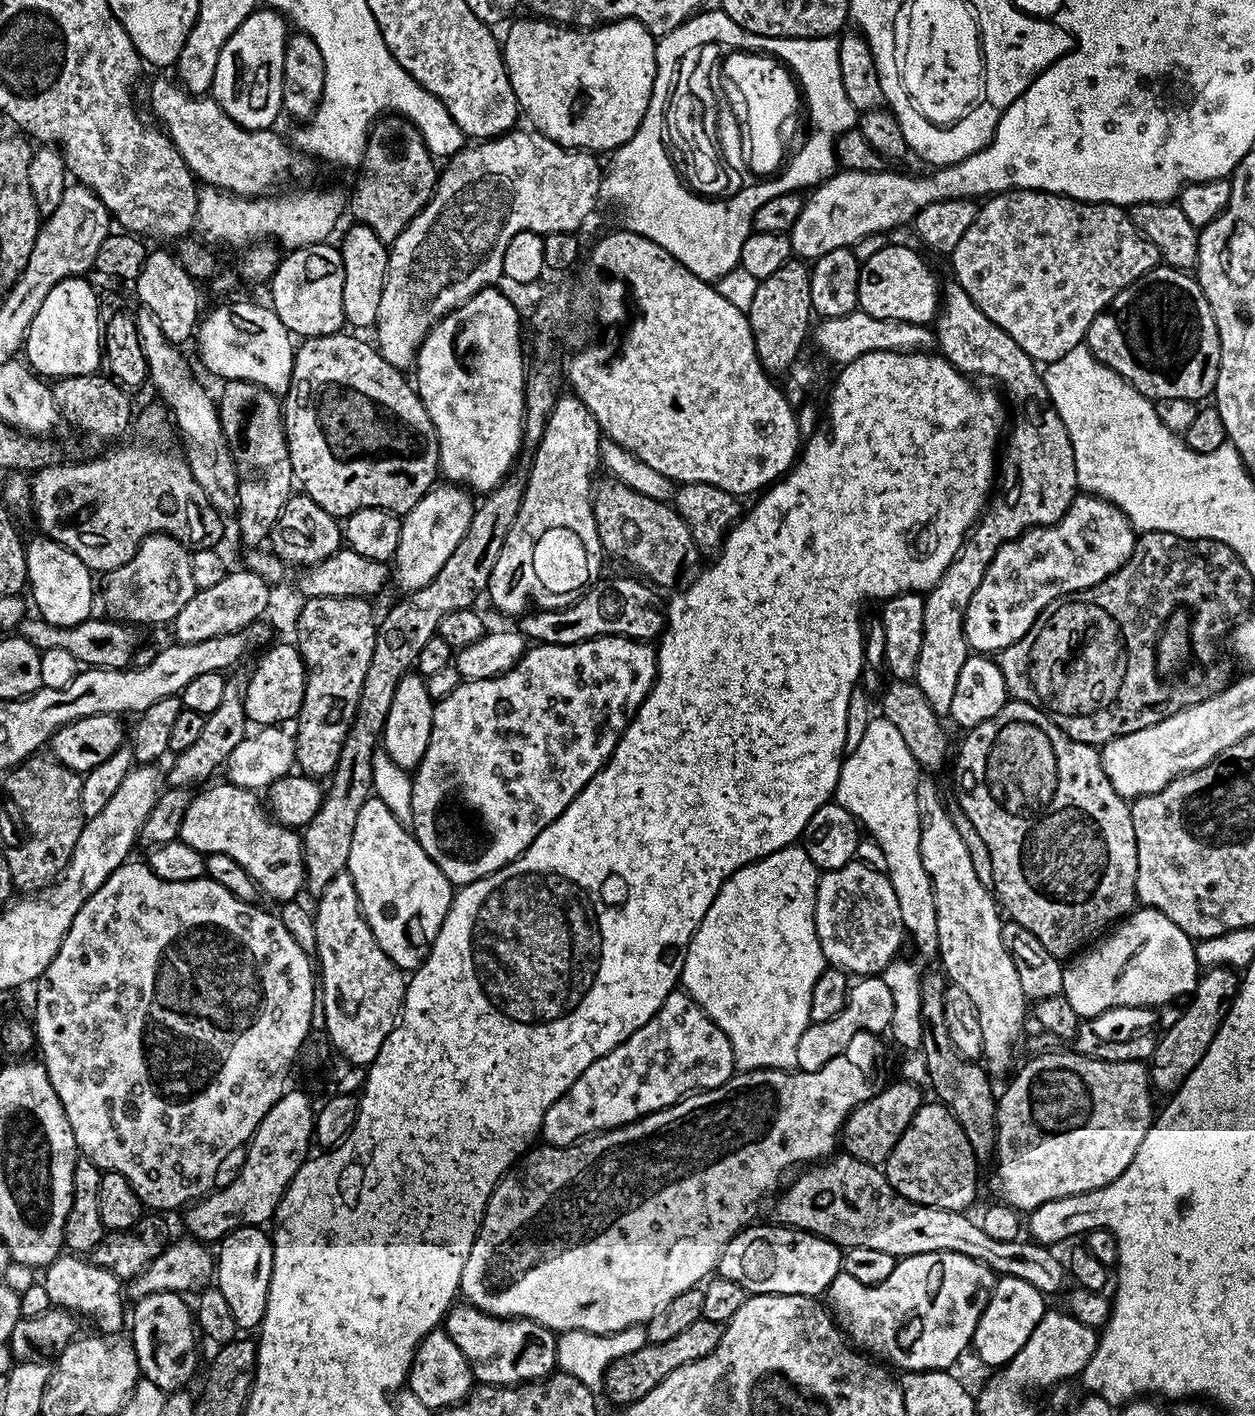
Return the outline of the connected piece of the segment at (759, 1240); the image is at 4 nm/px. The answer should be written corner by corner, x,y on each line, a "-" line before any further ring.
775,1222
769,1224
753,1223
743,1228
722,1250
718,1265
718,1274
728,1278
730,1282
738,1282
745,1293
753,1296
777,1296
778,1294
794,1294
795,1296
819,1297
827,1293
830,1282
842,1270
842,1250
834,1242
821,1236
804,1232
801,1228
789,1228

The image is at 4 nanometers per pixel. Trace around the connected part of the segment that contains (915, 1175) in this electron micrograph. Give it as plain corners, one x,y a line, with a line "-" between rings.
939,1102
931,1103
921,1103
918,1114
906,1126
906,1134
898,1138
898,1146
894,1146
882,1171
892,1189
910,1202
964,1212
976,1200
978,1163
955,1114

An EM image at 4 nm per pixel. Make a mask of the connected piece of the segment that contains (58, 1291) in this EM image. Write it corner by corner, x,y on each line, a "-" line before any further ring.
61,1254
43,1269
42,1276
49,1305
65,1308
67,1312
74,1312
80,1318
92,1316
93,1322
96,1323
95,1331
100,1334
116,1334
123,1324
125,1327
126,1304
124,1308
122,1282
117,1276
110,1274
110,1270
94,1266
91,1259
80,1254

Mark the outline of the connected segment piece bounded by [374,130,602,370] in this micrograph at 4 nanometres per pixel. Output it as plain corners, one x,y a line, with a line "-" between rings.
513,130
505,132
502,136
497,136
491,140
473,143
471,146
465,146
443,165
439,173
435,188
432,189
426,206
421,212
413,218
398,234
396,241
390,245
388,253
388,273
384,279
384,289
382,290
382,302
378,302
378,318
374,325
374,343
379,348
382,358
390,362
390,366
401,370
408,370
413,367
416,352
420,348
420,343
428,336
430,329
437,324
440,319
447,316
450,312
455,312
458,306
466,303
474,294
478,294
484,288
491,288
499,281
504,274
504,255
506,246
510,246
510,238
519,232
538,232
547,234
550,232
576,232
579,224
591,214
596,208
596,199
601,199
600,182
602,179
602,164
600,164
595,155
585,152
583,148
564,148
558,142
546,138
541,132
527,130
520,132

